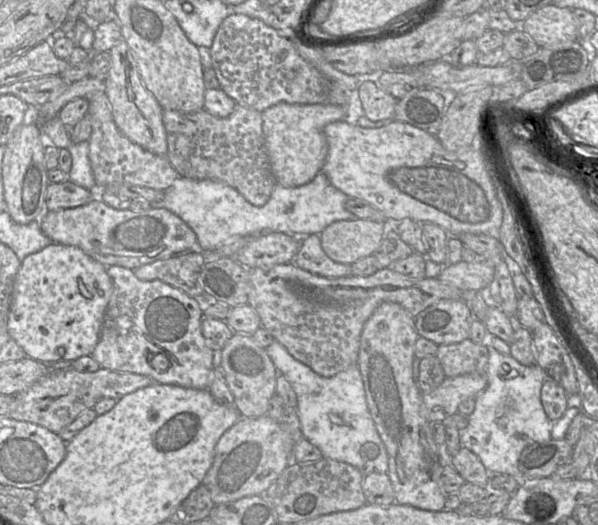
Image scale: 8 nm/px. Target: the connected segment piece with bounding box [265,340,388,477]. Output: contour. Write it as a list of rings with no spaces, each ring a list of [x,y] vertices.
[[[276,340],[265,350],[279,374],[287,379],[297,396],[296,410],[302,437],[315,445],[324,458],[350,464],[364,477],[372,472],[387,473],[388,454],[368,409],[357,364],[332,377],[323,377],[296,360]]]

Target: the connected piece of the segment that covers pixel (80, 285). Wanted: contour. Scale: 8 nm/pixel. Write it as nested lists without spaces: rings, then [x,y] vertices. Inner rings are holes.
[[[51,243],[21,261],[13,285],[8,333],[24,350],[26,357],[46,364],[73,362],[82,356],[91,355],[95,349],[112,293],[113,283],[105,265],[91,258],[79,247]]]

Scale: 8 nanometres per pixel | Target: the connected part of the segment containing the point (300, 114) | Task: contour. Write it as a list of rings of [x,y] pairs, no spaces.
[[[279,102],[262,112],[266,150],[276,183],[293,188],[313,180],[322,171],[327,156],[324,127],[346,117],[346,107],[332,104],[289,104]]]

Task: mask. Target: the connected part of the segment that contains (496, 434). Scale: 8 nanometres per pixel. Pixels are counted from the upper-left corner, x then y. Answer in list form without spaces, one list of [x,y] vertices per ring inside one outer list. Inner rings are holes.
[[[492,336],[491,343],[485,345],[489,352],[488,364],[485,370],[488,384],[475,398],[475,409],[468,418],[468,426],[460,432],[461,446],[476,454],[489,473],[505,473],[520,477],[518,461],[522,451],[533,443],[546,442],[551,438],[565,438],[572,420],[582,412],[581,398],[578,393],[569,395],[569,407],[564,415],[557,421],[551,421],[541,402],[541,389],[547,379],[545,371],[536,364],[526,366],[518,362],[510,355],[509,343],[497,336]]]

